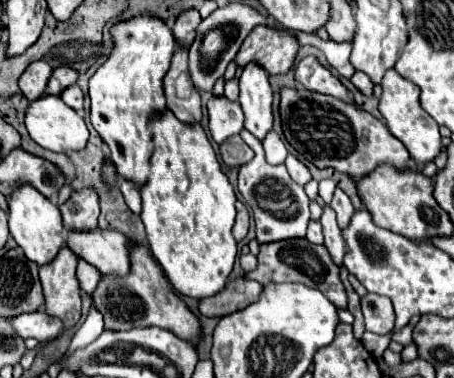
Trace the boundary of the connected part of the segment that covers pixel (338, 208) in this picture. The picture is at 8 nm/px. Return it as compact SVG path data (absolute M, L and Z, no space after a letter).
M335 189L335 193L333 193L333 201L331 201L331 207L335 209L335 213L337 213L337 223L339 223L339 227L343 229L347 223L349 223L349 219L351 219L351 215L353 215L353 205L351 205L351 199L347 197L347 193L343 191L343 189Z

